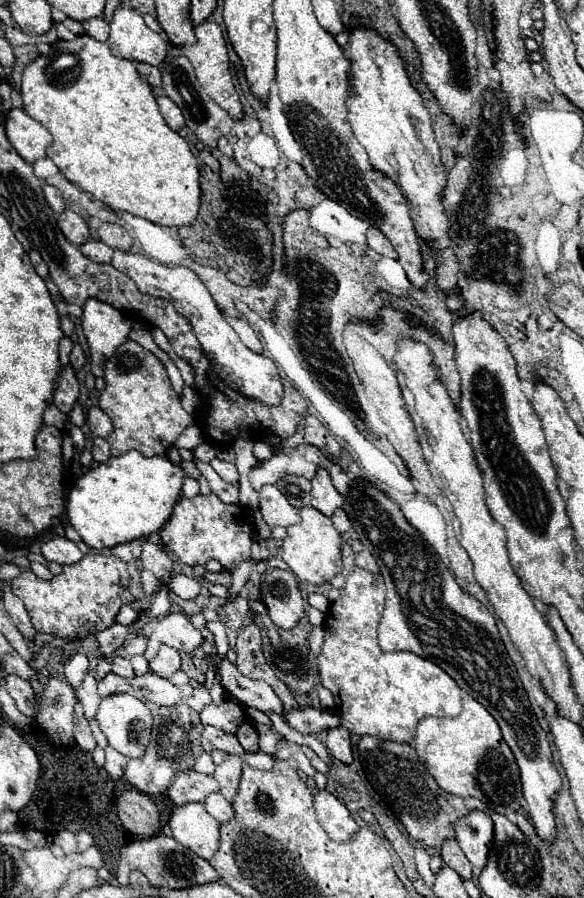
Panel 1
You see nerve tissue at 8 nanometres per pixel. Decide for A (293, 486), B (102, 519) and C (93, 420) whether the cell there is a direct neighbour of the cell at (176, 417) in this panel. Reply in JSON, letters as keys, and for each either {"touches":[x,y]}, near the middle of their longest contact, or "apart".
{"A":"apart","B":{"touches":[140,453]},"C":{"touches":[108,417]}}

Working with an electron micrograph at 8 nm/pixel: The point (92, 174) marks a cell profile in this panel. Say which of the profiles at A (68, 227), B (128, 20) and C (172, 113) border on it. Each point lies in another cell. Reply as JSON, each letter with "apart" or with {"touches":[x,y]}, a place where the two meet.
{"A":"apart","B":{"touches":[117,55]},"C":{"touches":[163,117]}}

